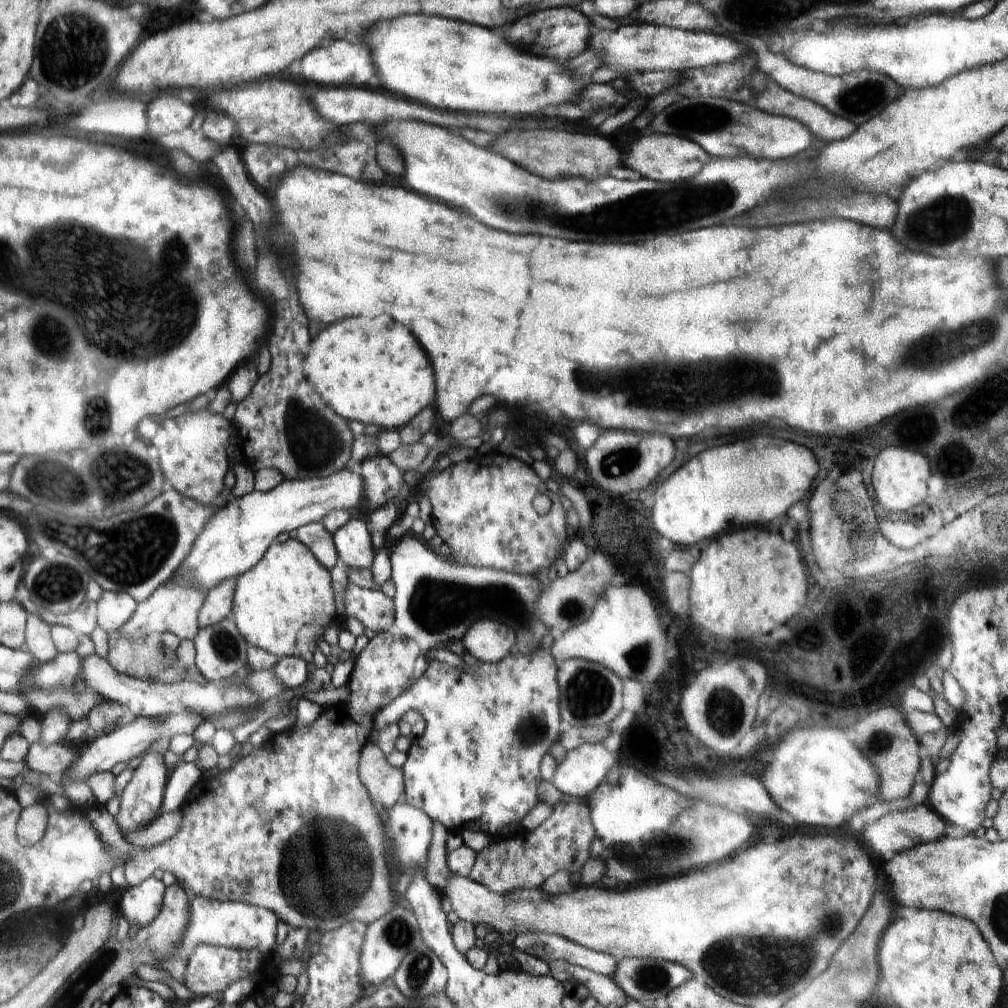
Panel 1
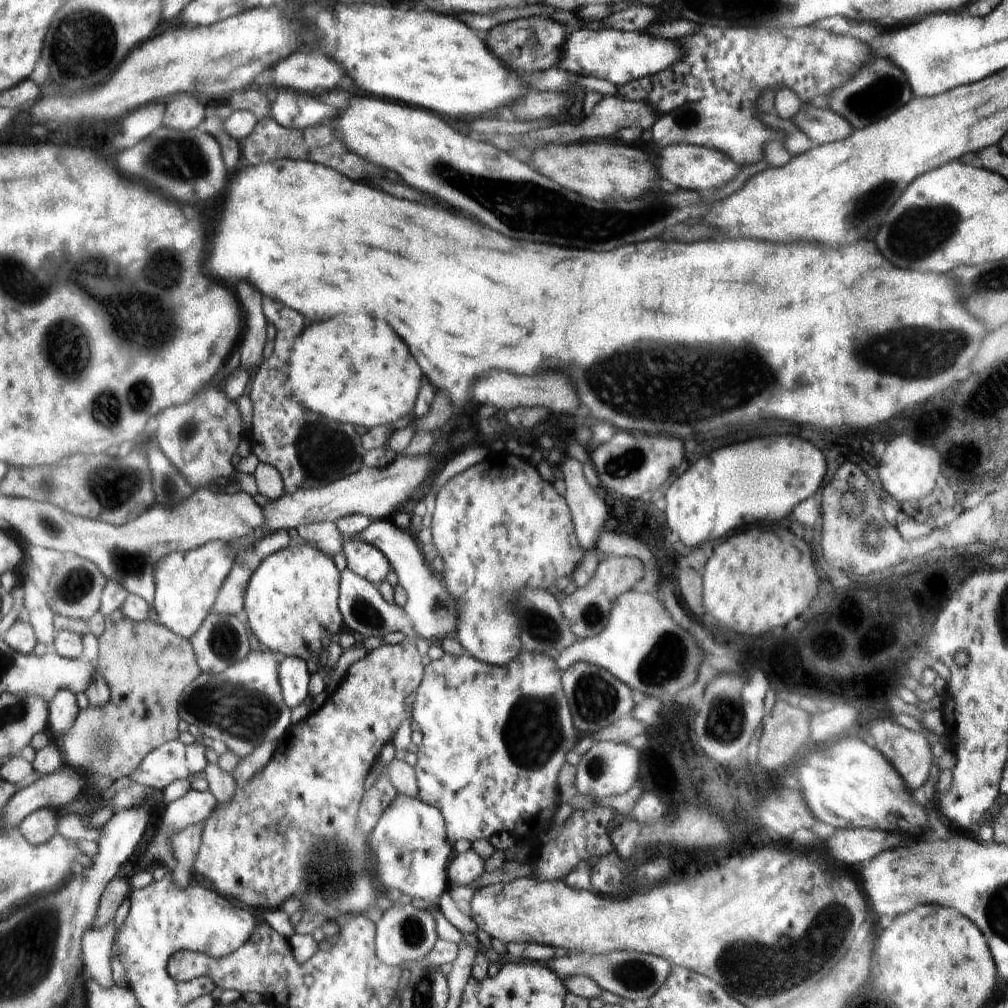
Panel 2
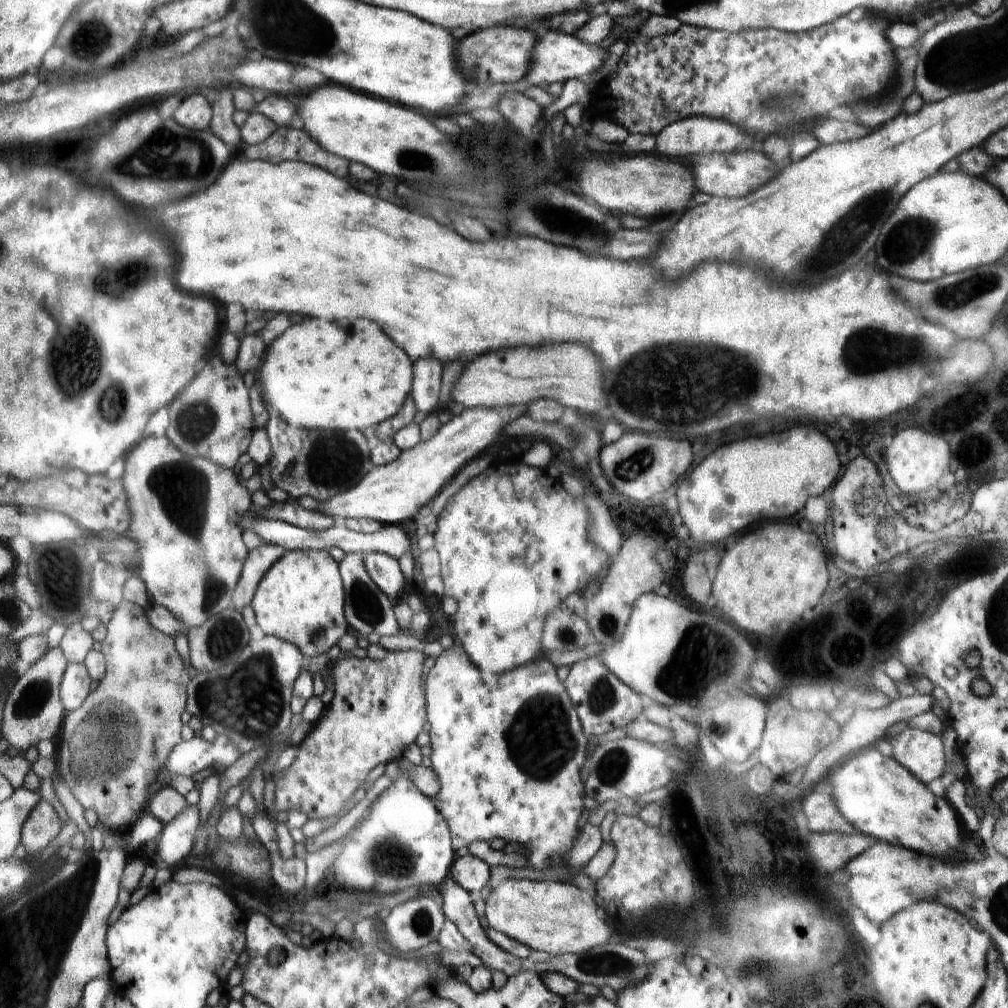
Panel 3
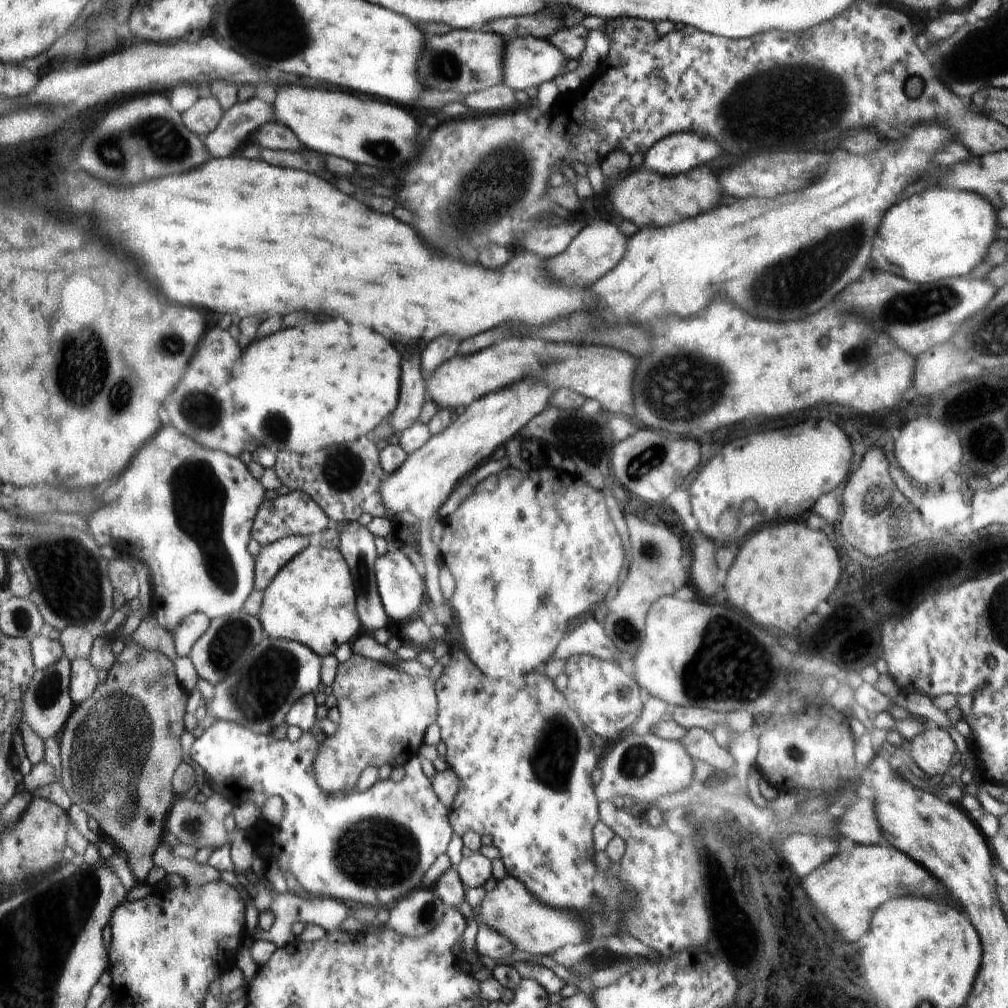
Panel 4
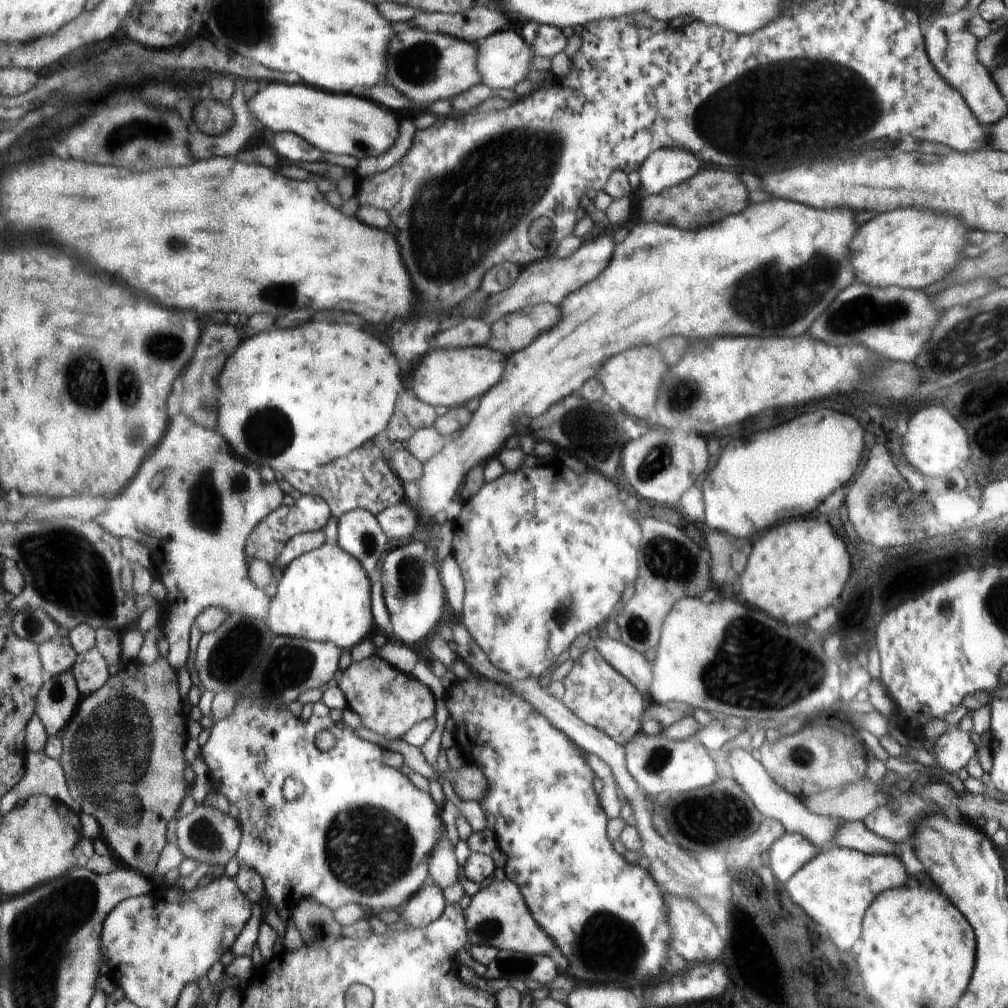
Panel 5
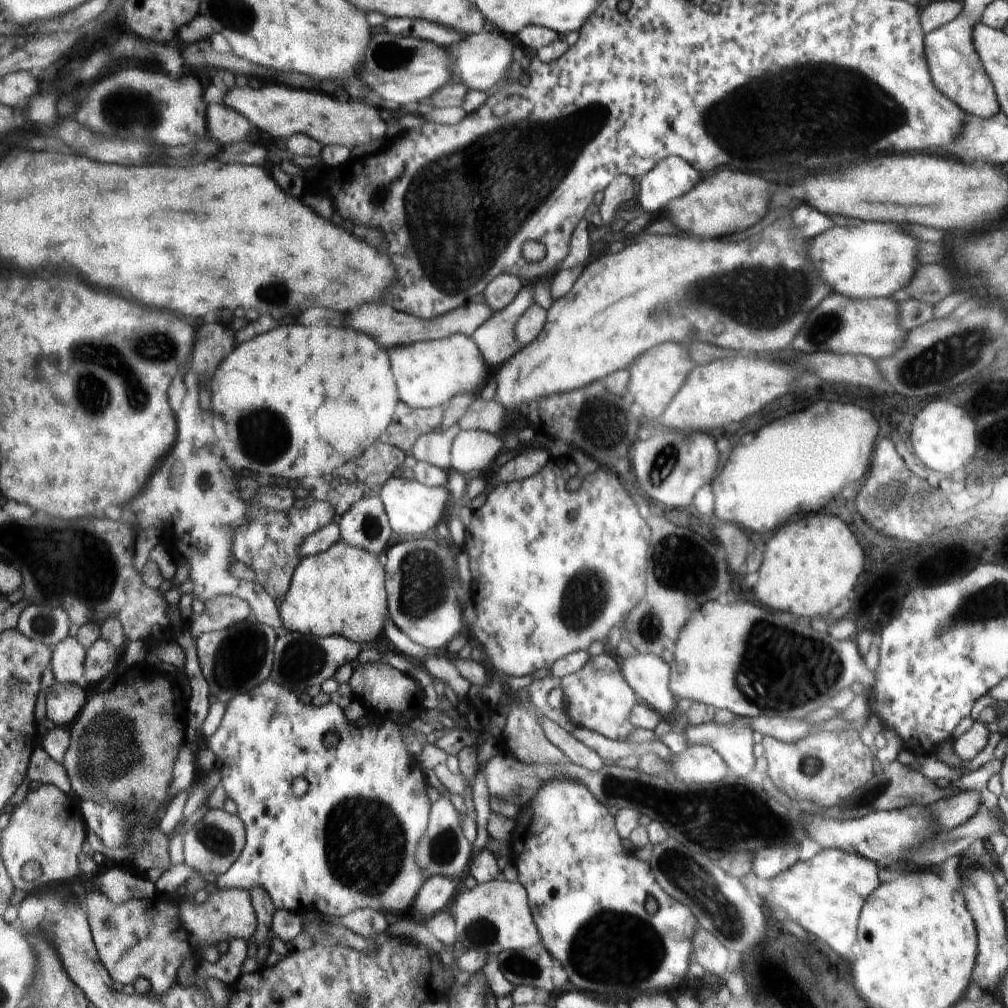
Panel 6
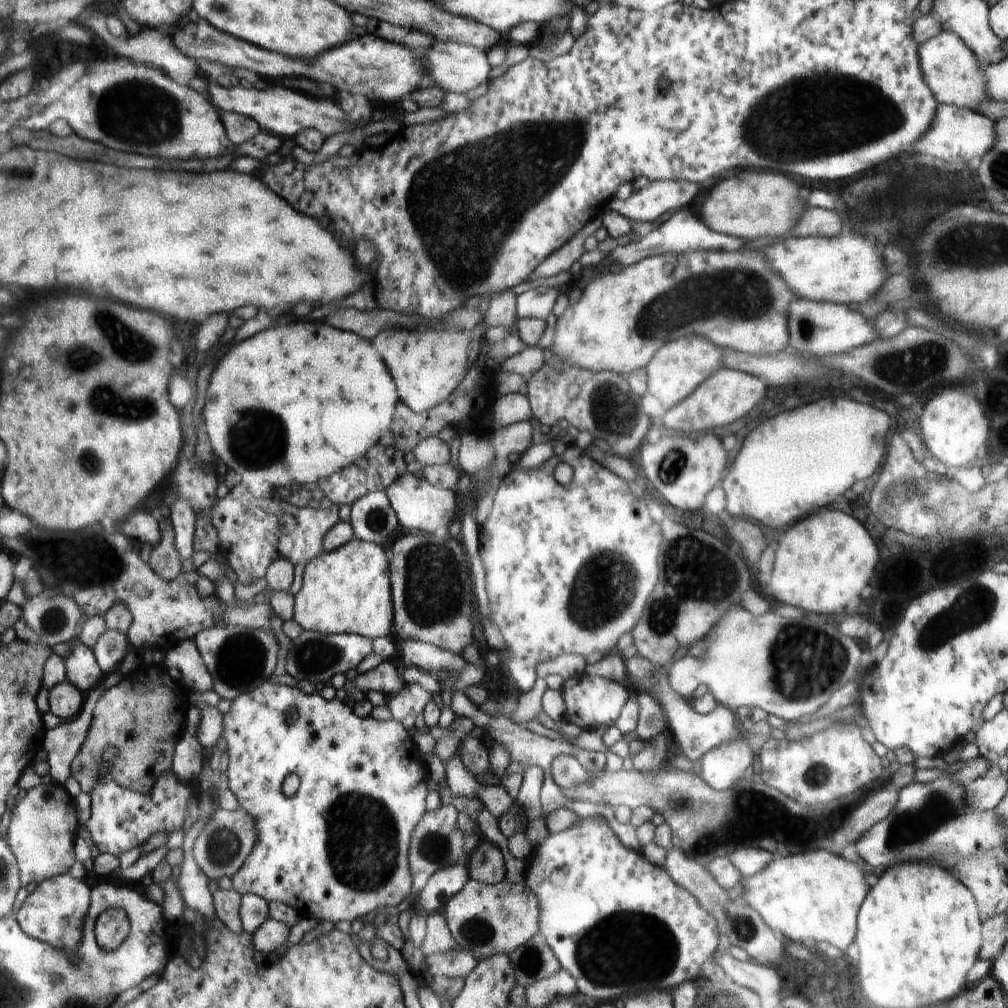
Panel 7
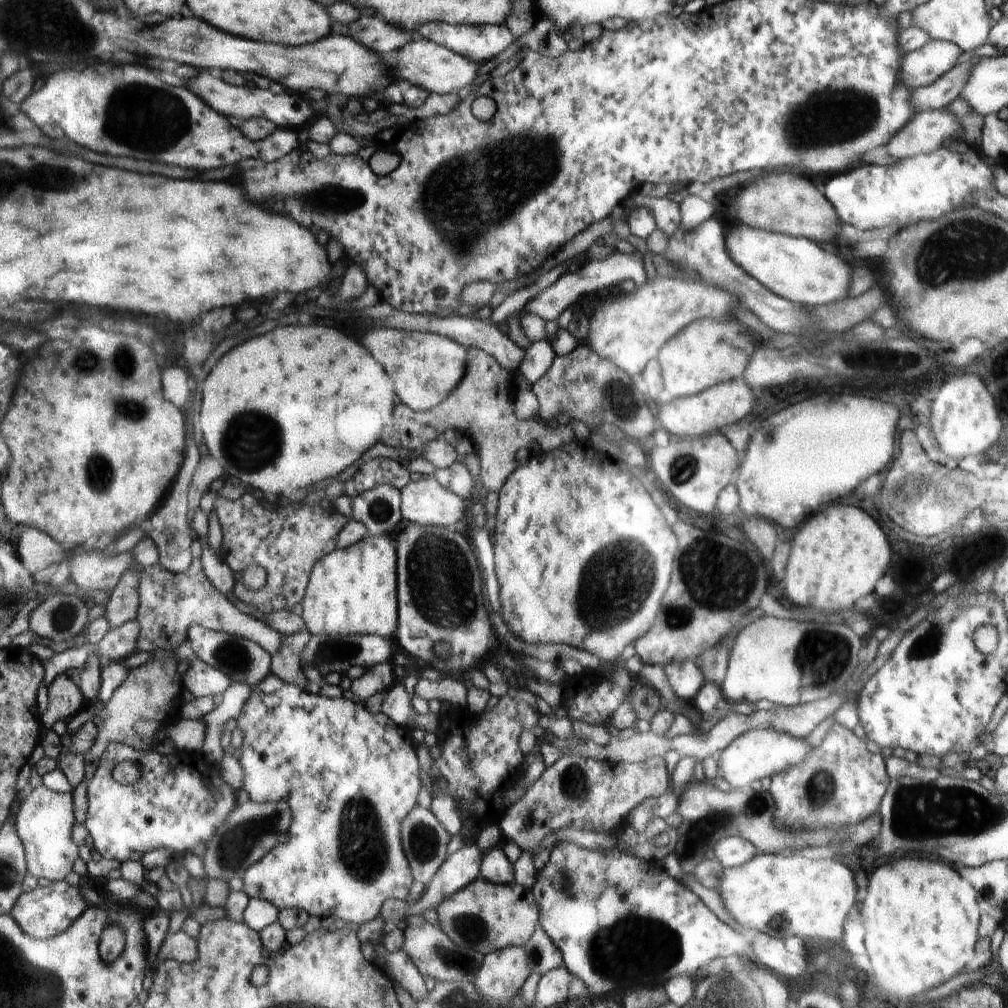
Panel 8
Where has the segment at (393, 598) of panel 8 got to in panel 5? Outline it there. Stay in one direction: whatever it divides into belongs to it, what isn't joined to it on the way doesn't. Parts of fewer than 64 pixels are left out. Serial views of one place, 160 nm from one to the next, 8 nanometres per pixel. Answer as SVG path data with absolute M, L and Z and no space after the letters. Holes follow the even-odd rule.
M323 529L292 537L272 566L284 568L267 614L268 626L274 636L333 642L344 650L370 636L374 615L370 610L372 583L369 574L338 542L326 542Z

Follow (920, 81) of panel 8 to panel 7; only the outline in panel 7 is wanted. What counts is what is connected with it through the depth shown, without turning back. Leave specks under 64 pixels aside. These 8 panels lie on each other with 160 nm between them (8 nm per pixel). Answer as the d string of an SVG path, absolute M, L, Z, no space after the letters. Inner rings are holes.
M940 31L919 45L918 52L924 82L939 103L969 109L989 100L985 96L984 66L980 66L977 56L954 33Z

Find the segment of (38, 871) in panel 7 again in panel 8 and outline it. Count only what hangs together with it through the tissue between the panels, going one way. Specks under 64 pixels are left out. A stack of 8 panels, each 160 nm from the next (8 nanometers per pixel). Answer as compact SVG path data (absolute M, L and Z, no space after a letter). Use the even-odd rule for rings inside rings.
M41 783L22 800L19 811L14 813L14 822L25 850L27 874L34 876L35 879L48 878L48 880L64 881L66 875L73 870L74 860L79 857L78 846L72 838L72 827L76 820L71 793L57 793Z

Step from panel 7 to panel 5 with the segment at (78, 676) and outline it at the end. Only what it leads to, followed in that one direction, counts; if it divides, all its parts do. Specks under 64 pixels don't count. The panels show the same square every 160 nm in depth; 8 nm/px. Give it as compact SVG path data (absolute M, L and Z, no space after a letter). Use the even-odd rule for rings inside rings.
M58 635L39 645L39 650L44 670L49 676L70 671L76 662L77 652L68 637Z

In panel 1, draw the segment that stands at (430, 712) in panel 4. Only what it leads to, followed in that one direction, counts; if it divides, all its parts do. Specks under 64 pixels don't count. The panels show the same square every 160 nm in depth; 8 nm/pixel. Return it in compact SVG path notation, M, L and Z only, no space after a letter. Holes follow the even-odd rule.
M394 631L379 632L367 642L364 650L357 656L353 669L347 682L350 689L350 698L344 702L331 704L323 708L322 714L310 726L288 727L283 731L278 731L271 736L269 741L262 747L254 747L250 754L241 760L236 758L236 762L230 770L219 772L217 776L201 779L187 796L182 808L184 820L181 829L171 838L163 842L160 846L150 850L138 849L136 855L129 856L130 859L122 863L124 872L118 879L129 887L137 887L141 882L150 878L157 868L170 871L174 876L184 881L183 888L189 895L203 896L219 901L240 901L248 904L261 906L268 910L273 910L279 915L280 920L286 922L296 929L318 930L322 933L339 929L347 922L363 922L369 925L378 921L380 917L388 912L392 904L392 888L390 888L390 862L388 862L388 852L386 852L386 826L378 818L377 808L370 800L368 789L359 777L359 756L363 749L366 738L370 736L375 725L377 713L390 705L392 701L400 698L412 682L412 672L414 672L414 662L420 656L418 650L419 643L412 639L398 636Z

